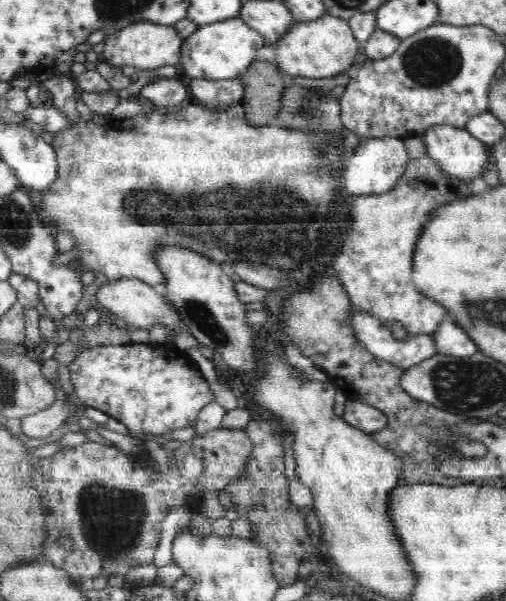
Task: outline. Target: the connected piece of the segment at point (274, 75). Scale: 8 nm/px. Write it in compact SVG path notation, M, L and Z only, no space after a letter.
M257 61L240 76L244 93L240 104L250 125L260 127L276 119L283 108L283 95L289 84L274 63Z

